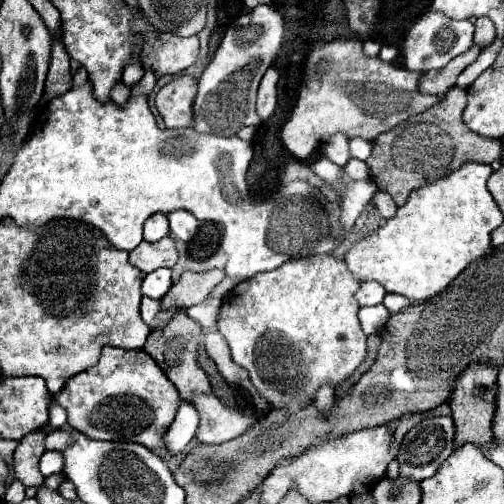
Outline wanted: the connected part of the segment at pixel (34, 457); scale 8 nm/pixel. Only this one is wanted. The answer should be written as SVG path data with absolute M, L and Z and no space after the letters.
M35 430L33 434L27 434L15 450L15 462L13 462L15 478L19 478L25 486L43 486L45 478L39 472L39 458L45 452L43 440L45 432Z

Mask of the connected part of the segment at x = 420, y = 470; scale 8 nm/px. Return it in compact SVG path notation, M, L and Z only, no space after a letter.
M433 416L433 418L425 418L421 420L417 426L413 426L399 448L399 466L401 466L401 474L409 474L409 478L417 478L417 482L421 482L423 478L433 476L439 466L451 456L453 452L453 436L455 436L455 424L451 416Z

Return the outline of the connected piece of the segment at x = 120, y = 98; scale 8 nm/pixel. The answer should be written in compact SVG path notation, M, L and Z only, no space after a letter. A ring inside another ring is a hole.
M117 82L117 84L113 86L113 90L111 90L111 100L123 106L123 104L129 100L129 94L131 94L131 88L125 86L123 82Z

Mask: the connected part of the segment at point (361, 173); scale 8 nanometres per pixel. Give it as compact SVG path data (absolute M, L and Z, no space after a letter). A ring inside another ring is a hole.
M351 158L343 170L345 170L345 174L347 174L349 180L369 180L369 168L361 160Z

